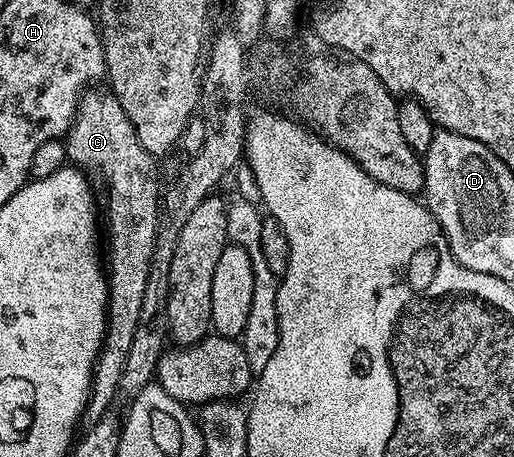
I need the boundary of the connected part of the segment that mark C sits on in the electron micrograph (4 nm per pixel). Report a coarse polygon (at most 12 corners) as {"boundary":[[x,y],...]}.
{"boundary":[[112,90],[81,92],[70,164],[109,182],[109,320],[83,419],[118,396],[163,212]]}

